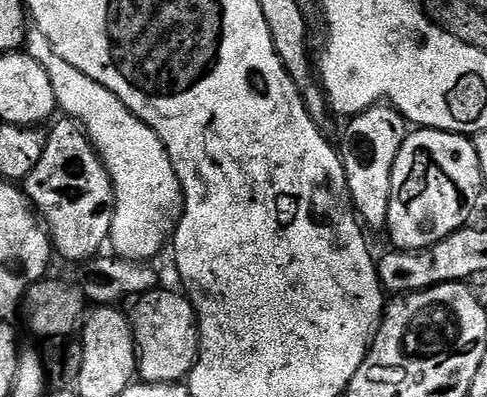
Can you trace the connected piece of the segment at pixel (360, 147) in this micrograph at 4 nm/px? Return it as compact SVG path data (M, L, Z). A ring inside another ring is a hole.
M389 104L370 106L363 113L355 115L346 124L346 132L340 142L340 153L344 164L345 179L348 180L350 199L353 200L355 213L369 228L381 231L385 229L388 214L388 200L391 199L391 172L392 164L403 146L408 133L408 123L401 113Z

